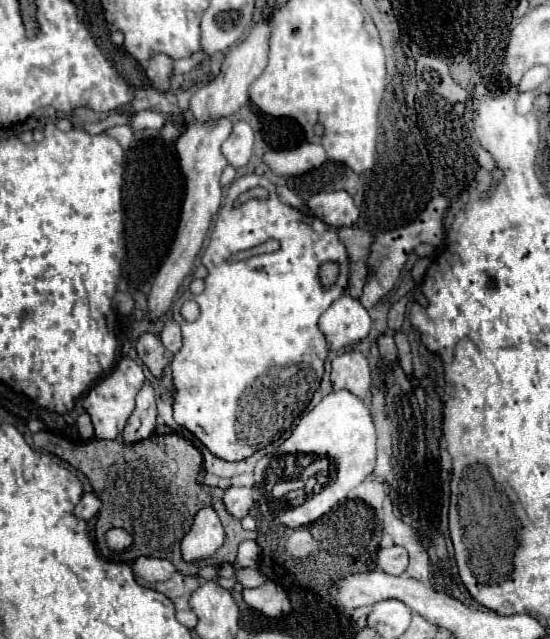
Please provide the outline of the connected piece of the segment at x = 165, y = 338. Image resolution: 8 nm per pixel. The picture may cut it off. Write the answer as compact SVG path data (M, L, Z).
M167 321L165 327L163 327L163 333L161 333L161 341L165 345L167 351L171 351L173 355L181 349L183 345L183 337L181 337L181 329L175 321Z

